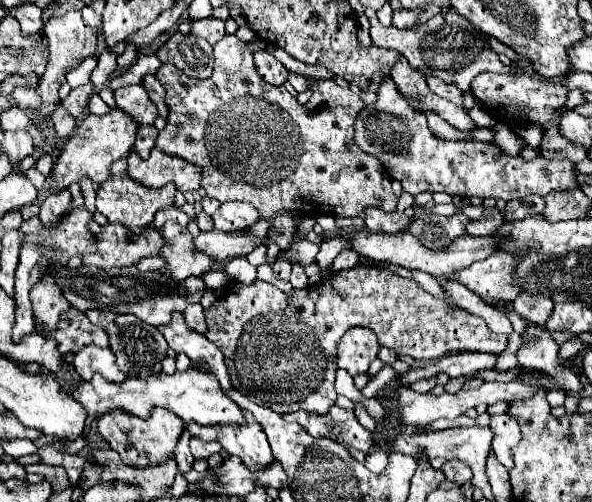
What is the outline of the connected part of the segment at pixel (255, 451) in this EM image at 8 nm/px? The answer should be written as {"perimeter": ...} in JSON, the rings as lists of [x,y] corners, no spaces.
{"perimeter":[[[244,411],[244,415],[246,427],[198,427],[198,423],[190,423],[190,433],[202,441],[218,441],[230,455],[240,457],[250,471],[260,471],[268,467],[274,457],[260,423],[250,411]]]}

